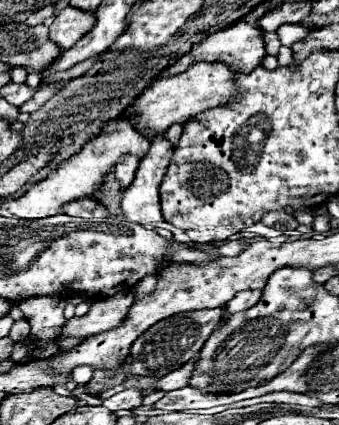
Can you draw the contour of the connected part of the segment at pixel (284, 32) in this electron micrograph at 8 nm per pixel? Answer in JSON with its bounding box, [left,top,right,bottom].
[276,24,314,48]

